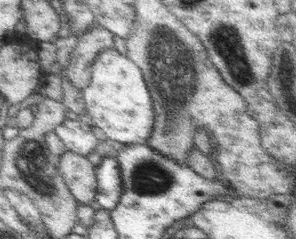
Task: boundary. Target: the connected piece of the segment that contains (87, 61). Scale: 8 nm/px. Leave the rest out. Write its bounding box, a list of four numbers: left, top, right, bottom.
[65,26,115,91]

